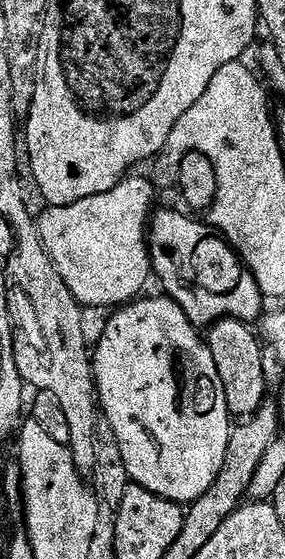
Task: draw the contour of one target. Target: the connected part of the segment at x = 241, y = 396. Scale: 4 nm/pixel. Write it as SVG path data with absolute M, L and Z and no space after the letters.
M221 317L220 320L212 322L207 333L208 349L214 355L214 367L218 367L220 382L224 384L229 414L236 419L252 416L264 404L264 392L268 389L268 377L264 374L265 350L253 326L247 321Z

